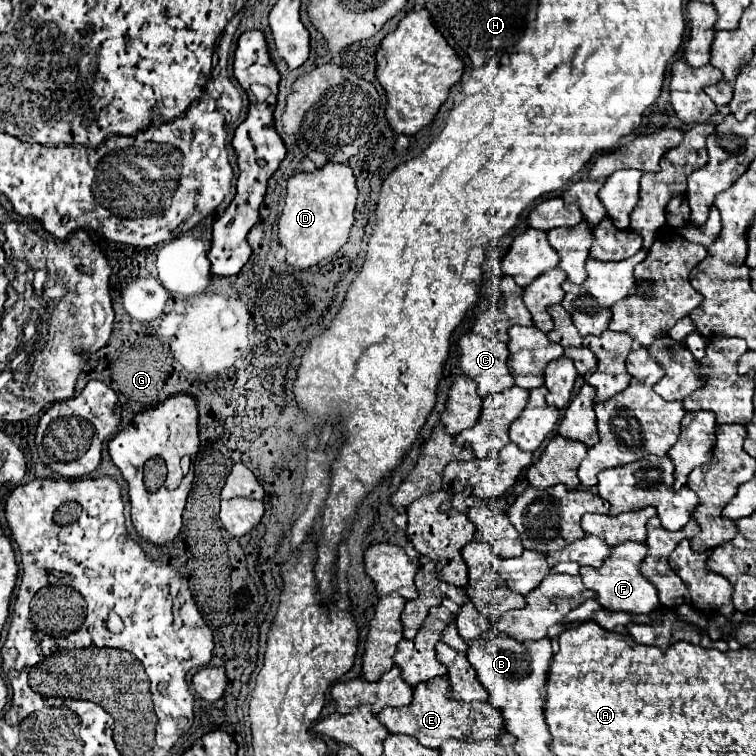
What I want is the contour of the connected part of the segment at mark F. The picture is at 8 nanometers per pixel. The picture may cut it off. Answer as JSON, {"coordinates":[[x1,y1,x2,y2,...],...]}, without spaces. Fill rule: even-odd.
{"coordinates":[[626,541,618,547,614,547,614,553,610,555,610,559,604,561,602,567,582,567,580,569,580,577,586,585,586,589,594,591,598,595,598,603,606,609,606,611,626,611,626,613,652,613,654,609,660,607,660,599,658,599,658,589,646,581,646,577,642,575,642,563,644,557,648,553,648,545,646,543,638,543,638,541]]}

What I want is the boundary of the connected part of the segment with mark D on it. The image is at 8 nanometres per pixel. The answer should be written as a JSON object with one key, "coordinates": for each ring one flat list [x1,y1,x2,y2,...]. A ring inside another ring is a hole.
{"coordinates":[[326,163,312,173,296,173,288,179,286,205,278,223,280,243,286,247,286,263,306,269,334,255,346,241,354,223,356,177,346,163]]}

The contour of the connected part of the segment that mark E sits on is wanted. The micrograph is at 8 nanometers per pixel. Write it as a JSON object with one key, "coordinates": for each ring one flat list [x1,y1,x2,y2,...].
{"coordinates":[[448,675,434,677,430,681,422,681,414,687,412,703,406,707,386,707,378,713,378,719,390,733,404,733,416,737,424,747,438,749,444,739,490,739,498,737,504,727,502,711,494,707,490,701,482,703,464,703,454,701,450,695,450,679]]}

